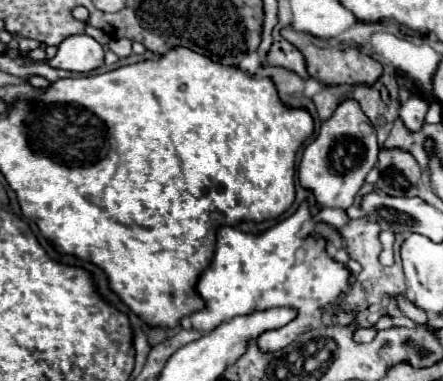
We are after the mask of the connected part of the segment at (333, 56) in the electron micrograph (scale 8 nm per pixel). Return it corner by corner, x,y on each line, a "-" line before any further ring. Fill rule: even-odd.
283,28
281,36
287,42
291,42
305,56
309,76
315,78
321,86
339,86
339,84
367,84
367,86
373,86
383,74
383,66
377,60
373,60
371,56
361,54
357,46
349,46
349,52
341,52
341,50
345,50
343,44
331,46
325,40
317,40
315,36
309,36
305,32
297,32
293,28

